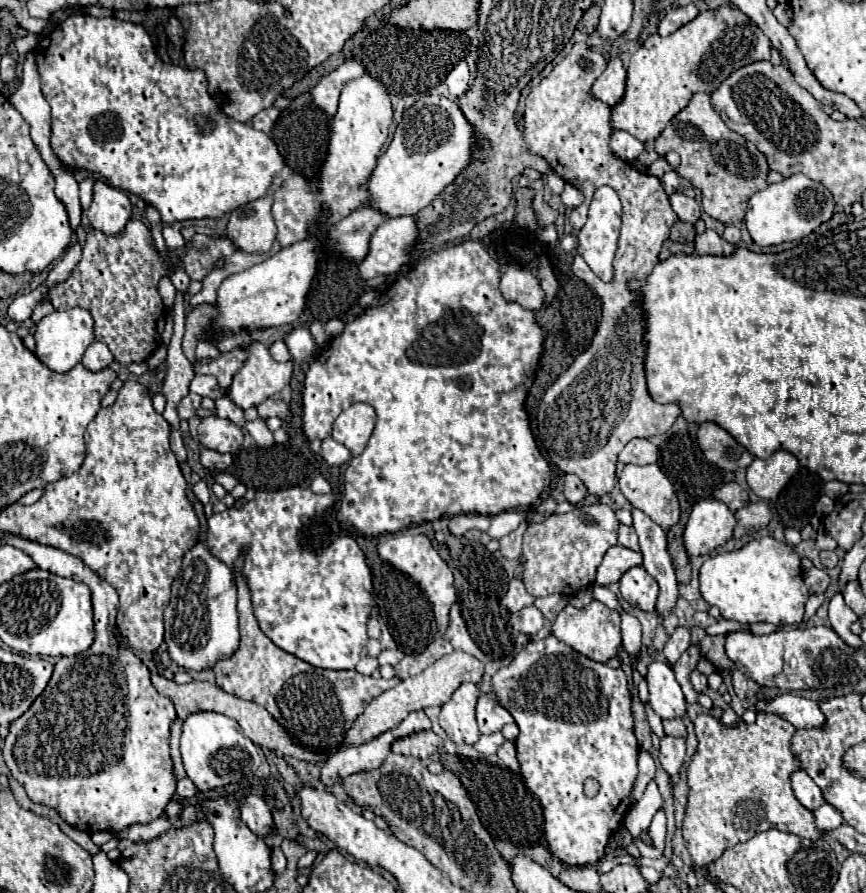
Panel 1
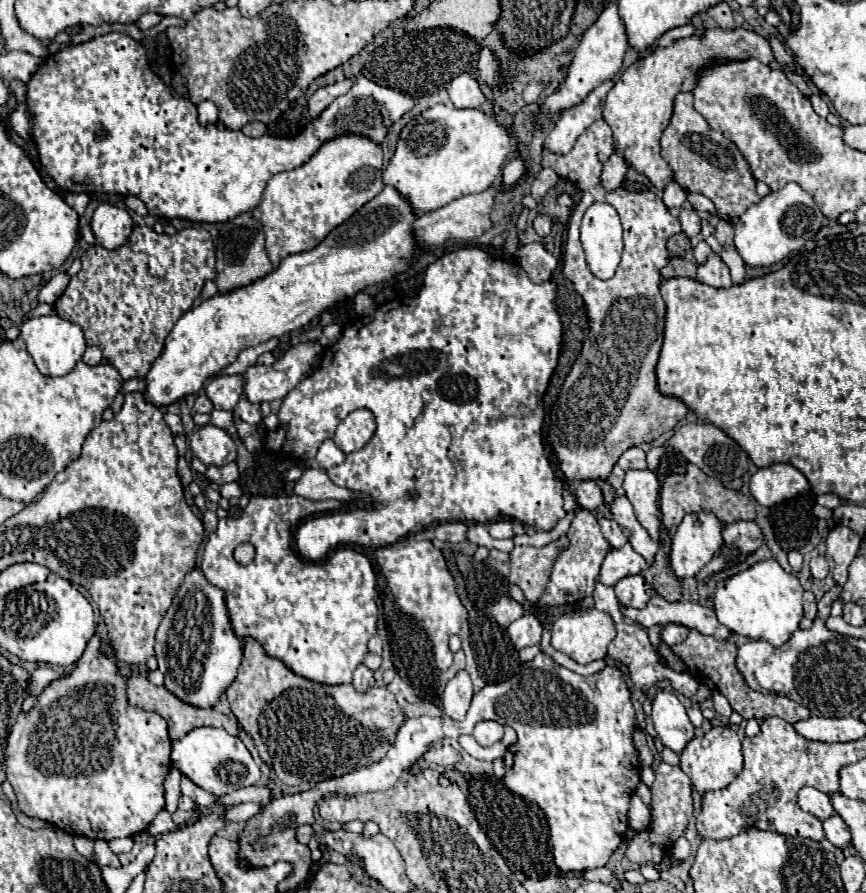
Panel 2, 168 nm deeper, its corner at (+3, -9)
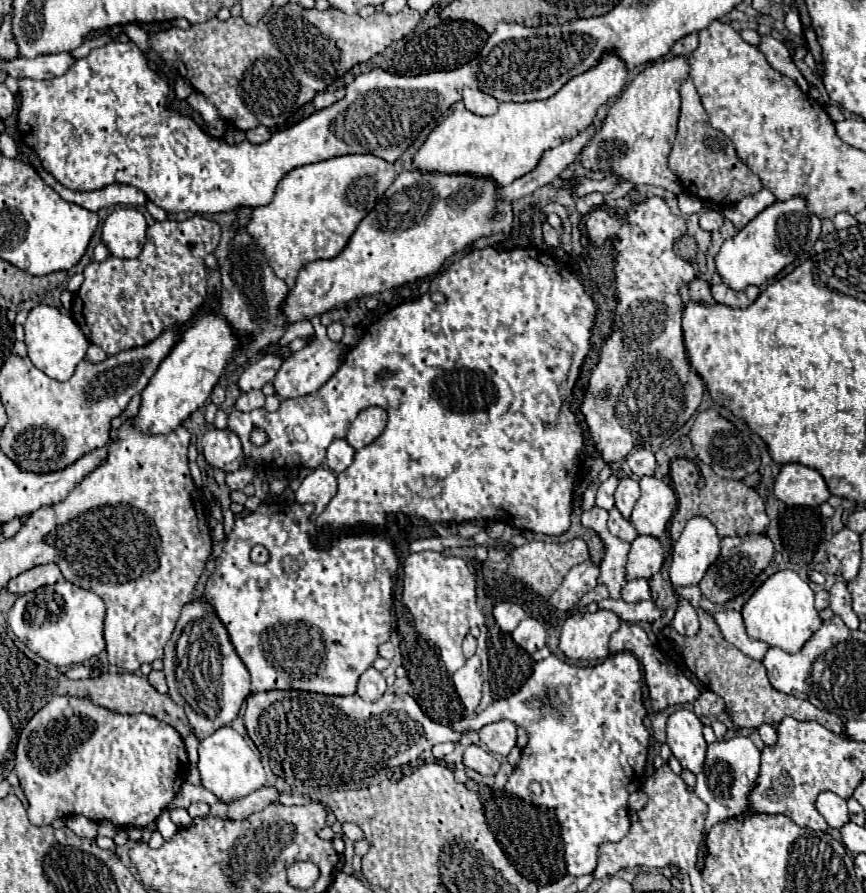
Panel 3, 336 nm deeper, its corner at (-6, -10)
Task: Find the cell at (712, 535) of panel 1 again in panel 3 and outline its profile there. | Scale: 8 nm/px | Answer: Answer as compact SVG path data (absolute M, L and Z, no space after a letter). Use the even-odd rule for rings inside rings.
M693 518L687 522L681 538L673 544L671 582L673 586L699 584L707 568L715 562L721 550L721 538L707 518Z

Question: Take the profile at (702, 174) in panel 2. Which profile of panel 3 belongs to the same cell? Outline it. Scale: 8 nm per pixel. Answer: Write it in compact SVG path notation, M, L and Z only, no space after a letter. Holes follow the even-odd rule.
M687 78L681 84L679 94L681 94L679 130L673 142L673 152L669 154L669 168L681 180L683 190L689 194L689 186L693 186L697 198L711 200L721 206L739 202L741 198L759 192L761 190L759 178L737 158L737 152L731 140L719 130L713 130L691 78Z

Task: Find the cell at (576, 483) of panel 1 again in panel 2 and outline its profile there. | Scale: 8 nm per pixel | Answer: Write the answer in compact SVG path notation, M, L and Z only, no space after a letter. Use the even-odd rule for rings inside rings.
M580 481L574 489L574 501L590 511L596 511L602 507L602 491L594 481Z

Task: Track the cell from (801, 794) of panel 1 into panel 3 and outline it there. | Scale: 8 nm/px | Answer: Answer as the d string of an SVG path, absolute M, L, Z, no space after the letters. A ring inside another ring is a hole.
M821 792L817 798L817 810L819 814L827 820L827 824L831 828L841 828L843 824L849 822L849 814L847 814L847 802L833 794L833 792Z

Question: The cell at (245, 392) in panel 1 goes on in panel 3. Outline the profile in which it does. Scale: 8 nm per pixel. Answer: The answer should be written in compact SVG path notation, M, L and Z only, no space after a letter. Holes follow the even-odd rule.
M317 316L311 318L311 324L315 328L315 340L313 344L305 346L303 350L295 352L293 356L289 356L285 360L285 364L281 366L281 370L277 372L273 386L277 390L277 394L285 400L285 398L297 398L297 396L305 396L305 394L313 394L317 392L335 372L337 368L343 364L345 352L341 350L341 346L337 342L331 342L325 334L325 326L321 324L321 320Z

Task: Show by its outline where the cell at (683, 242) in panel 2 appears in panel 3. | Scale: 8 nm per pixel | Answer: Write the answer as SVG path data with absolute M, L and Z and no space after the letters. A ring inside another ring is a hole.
M683 236L683 238L679 238L679 240L675 242L673 252L675 252L677 256L681 256L683 260L693 262L695 256L697 256L697 244L695 244L695 240L693 240L691 236Z

